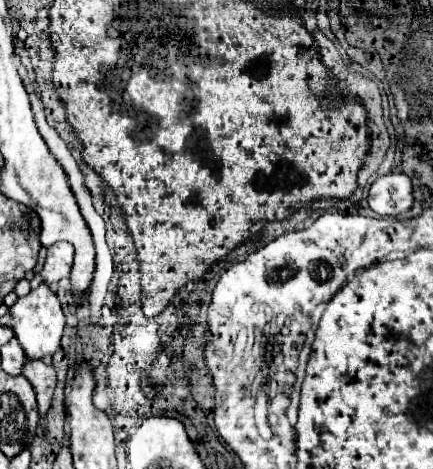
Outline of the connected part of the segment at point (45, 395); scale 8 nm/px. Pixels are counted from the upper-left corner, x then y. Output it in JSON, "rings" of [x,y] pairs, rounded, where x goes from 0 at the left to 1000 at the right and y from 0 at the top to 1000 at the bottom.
{"rings":[[[74,770],[55,778],[51,800],[74,817],[83,851],[88,851],[88,881],[92,881],[92,910],[106,919],[106,876],[115,872],[120,838],[129,825],[129,791],[120,778],[106,778],[102,770]]]}

